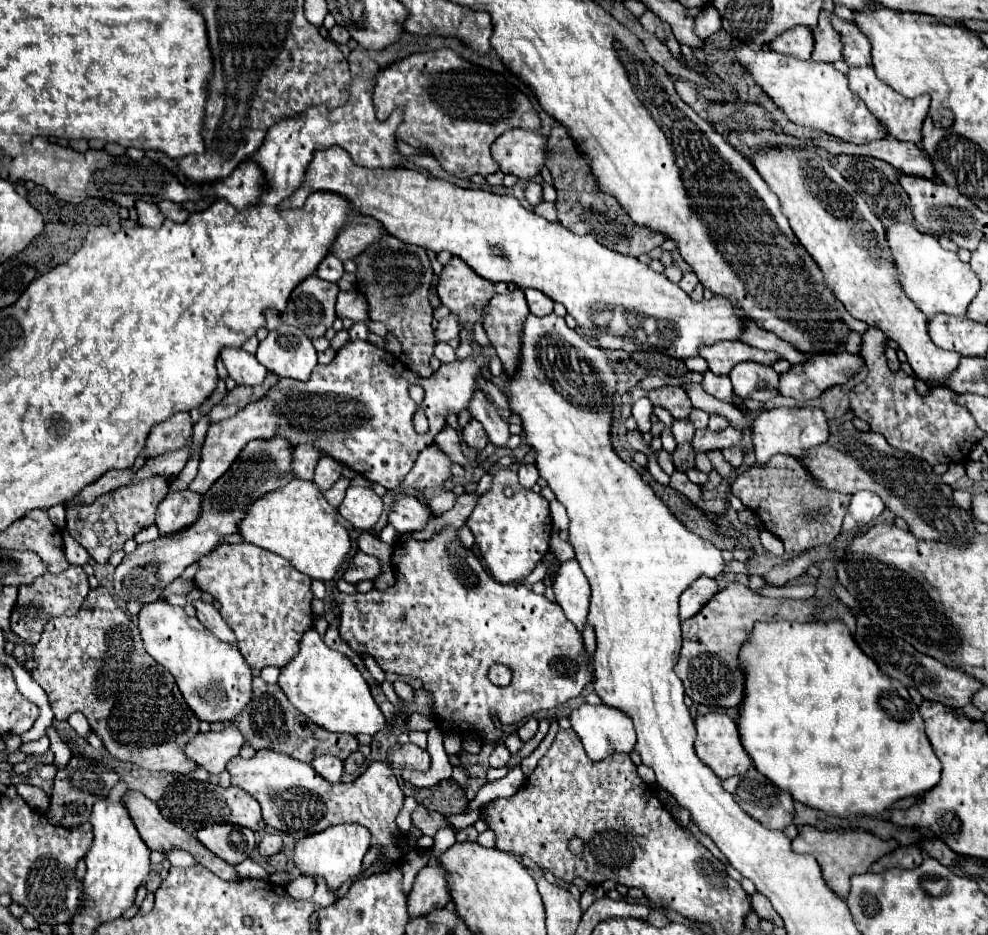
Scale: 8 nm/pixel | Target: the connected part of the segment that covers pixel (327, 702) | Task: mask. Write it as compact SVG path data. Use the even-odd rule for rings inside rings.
M314 629L304 633L300 641L300 653L280 669L278 685L302 715L306 715L326 731L348 735L376 735L378 731L384 731L388 727L382 711L372 699L368 683L364 681L356 665L346 655L326 647L322 637Z

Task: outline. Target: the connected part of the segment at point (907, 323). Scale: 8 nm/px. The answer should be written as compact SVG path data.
M760 149L754 155L754 167L780 199L782 213L788 217L794 235L798 237L802 247L808 249L810 257L814 257L814 261L820 265L824 285L832 289L834 297L844 303L846 311L854 319L864 321L870 327L878 327L886 337L896 341L898 347L906 353L908 363L920 381L944 385L946 377L950 377L950 373L954 373L954 369L960 365L962 355L944 351L930 339L926 315L910 301L910 297L906 297L906 293L902 293L898 269L894 267L890 245L886 241L886 229L866 205L862 195L830 165L830 161L822 159L818 153L812 153L812 149Z

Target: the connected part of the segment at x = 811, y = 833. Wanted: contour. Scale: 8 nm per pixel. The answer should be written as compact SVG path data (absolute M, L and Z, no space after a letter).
M800 827L798 837L792 841L792 849L796 853L810 853L822 867L822 875L830 889L842 899L850 893L850 877L866 873L874 861L892 853L900 845L896 841L882 841L868 831L818 831L816 827Z

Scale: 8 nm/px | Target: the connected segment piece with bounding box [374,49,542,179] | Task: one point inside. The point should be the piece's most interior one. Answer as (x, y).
(456, 110)

